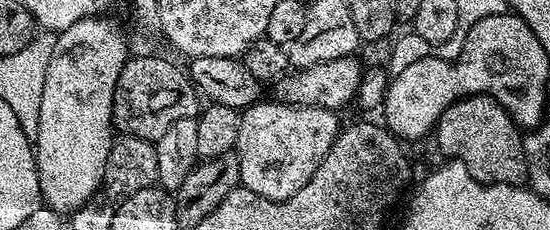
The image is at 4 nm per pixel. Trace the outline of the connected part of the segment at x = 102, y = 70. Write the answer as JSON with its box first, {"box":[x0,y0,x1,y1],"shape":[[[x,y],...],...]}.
{"box":[33,17,129,213],"shape":[[[103,17],[93,19],[82,19],[77,25],[69,25],[69,29],[58,32],[55,35],[53,45],[53,57],[49,61],[49,69],[45,69],[45,93],[41,93],[41,121],[37,125],[37,137],[33,140],[35,148],[35,164],[37,165],[37,177],[41,185],[43,203],[60,213],[74,213],[78,211],[82,203],[92,202],[96,198],[95,190],[100,190],[105,173],[105,161],[109,161],[109,149],[113,142],[113,124],[111,121],[111,110],[113,109],[113,93],[115,82],[119,80],[121,69],[126,65],[129,58],[129,43],[123,35],[111,23],[106,23]]]}

